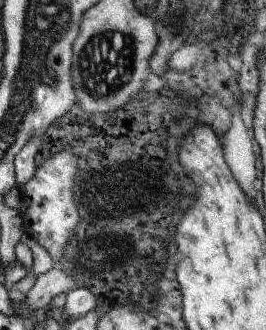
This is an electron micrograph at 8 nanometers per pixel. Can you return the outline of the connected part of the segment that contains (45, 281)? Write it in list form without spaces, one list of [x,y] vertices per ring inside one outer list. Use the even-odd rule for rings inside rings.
[[[53,265],[50,270],[36,273],[34,284],[24,294],[24,304],[29,311],[35,312],[38,308],[47,306],[54,295],[76,289],[76,284],[78,284],[76,278],[72,278],[70,274],[58,270],[58,267]]]

